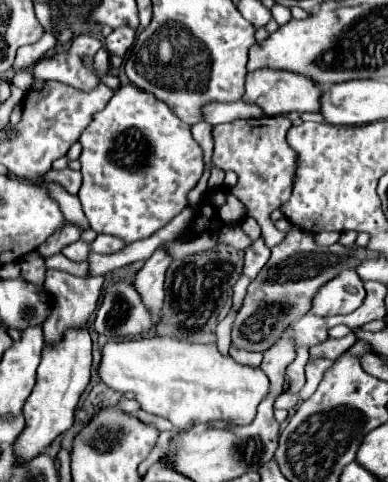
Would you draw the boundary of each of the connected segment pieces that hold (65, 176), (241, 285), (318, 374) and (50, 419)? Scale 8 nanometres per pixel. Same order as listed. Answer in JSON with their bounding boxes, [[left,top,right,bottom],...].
[[40,168,82,194],[232,276,250,308],[298,358,330,400],[14,330,92,460]]

